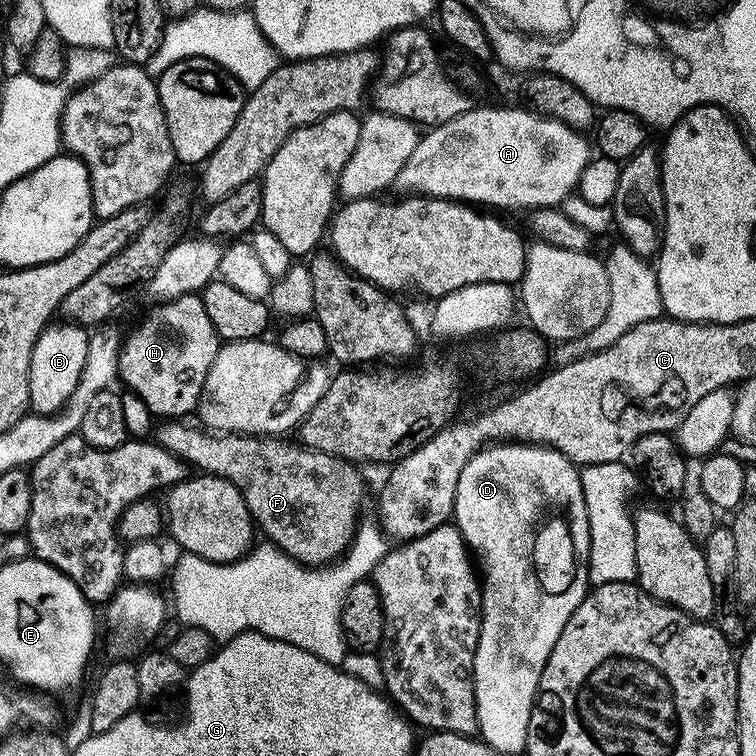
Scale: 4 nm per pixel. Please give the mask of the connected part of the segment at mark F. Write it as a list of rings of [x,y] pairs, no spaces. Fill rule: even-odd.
[[[168,420],[161,424],[164,425],[159,425],[154,432],[157,444],[174,453],[193,469],[232,482],[245,499],[255,527],[261,533],[264,531],[269,536],[267,539],[275,547],[281,548],[287,556],[309,566],[331,564],[343,556],[362,516],[360,503],[364,500],[364,480],[355,463],[330,453],[314,452],[296,442],[291,444],[288,438],[281,438],[279,435],[250,436],[238,432],[217,434],[178,420]]]

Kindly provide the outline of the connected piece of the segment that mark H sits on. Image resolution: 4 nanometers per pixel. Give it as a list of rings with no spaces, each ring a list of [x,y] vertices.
[[[186,295],[160,302],[132,333],[127,333],[120,350],[119,379],[129,392],[138,394],[156,418],[188,418],[200,407],[208,372],[222,351],[222,341],[206,314],[199,295]]]

